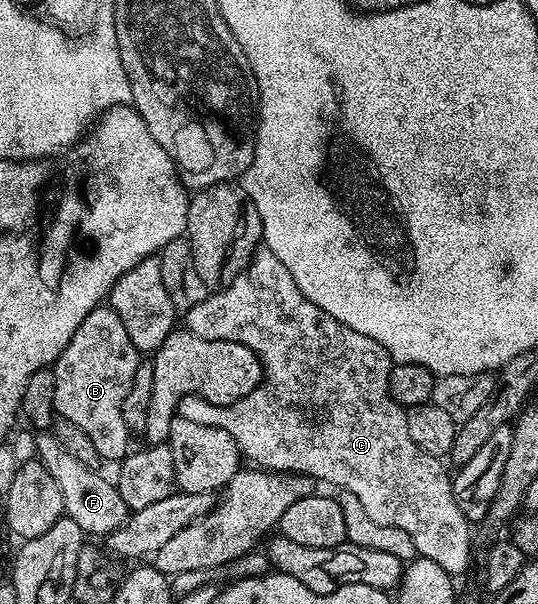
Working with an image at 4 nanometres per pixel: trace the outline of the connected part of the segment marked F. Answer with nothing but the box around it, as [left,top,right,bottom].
[36,430,130,538]

